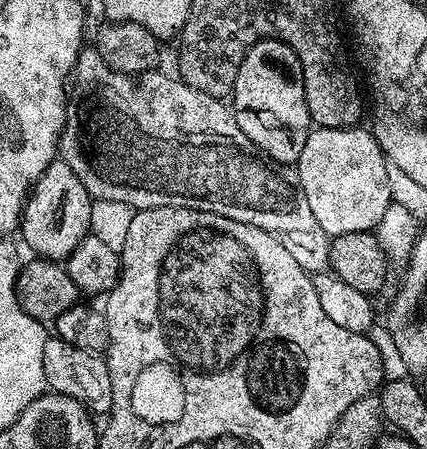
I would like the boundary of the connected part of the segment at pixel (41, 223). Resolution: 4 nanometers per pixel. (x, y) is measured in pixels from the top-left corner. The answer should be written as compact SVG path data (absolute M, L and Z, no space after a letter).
M55 160L44 176L40 176L22 210L20 235L26 241L27 248L34 250L30 252L37 257L47 260L58 260L73 254L91 233L91 205L84 184L80 184L80 176L76 176L66 162Z

